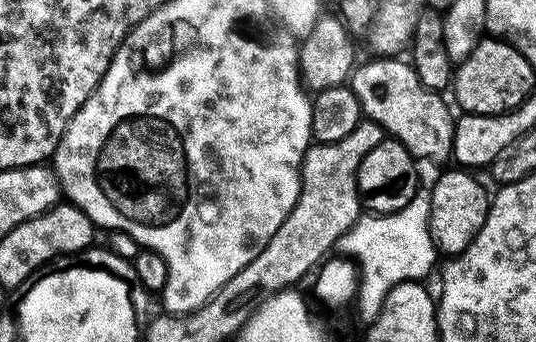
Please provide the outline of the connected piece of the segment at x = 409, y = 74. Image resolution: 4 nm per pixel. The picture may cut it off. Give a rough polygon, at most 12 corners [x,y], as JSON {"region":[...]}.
{"region":[[411,63],[352,69],[353,101],[417,158],[448,156],[453,117]]}

